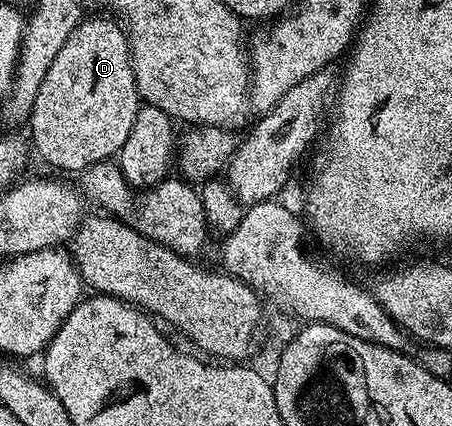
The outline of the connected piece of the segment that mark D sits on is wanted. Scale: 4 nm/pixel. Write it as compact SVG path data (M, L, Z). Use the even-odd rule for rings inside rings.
M106 16L99 20L83 19L68 34L68 42L56 53L48 74L44 74L44 82L40 82L40 91L30 111L28 136L33 151L42 155L44 163L62 172L81 174L88 166L117 157L124 142L128 142L128 134L132 134L132 122L136 122L140 97L130 61L130 41L125 27L117 19Z

